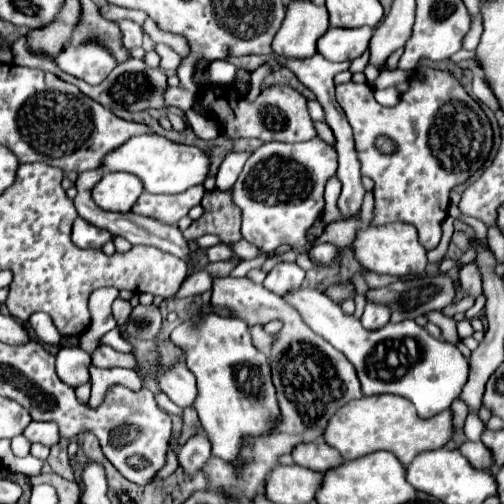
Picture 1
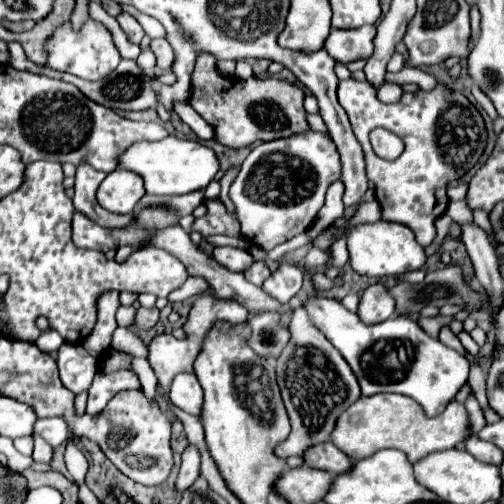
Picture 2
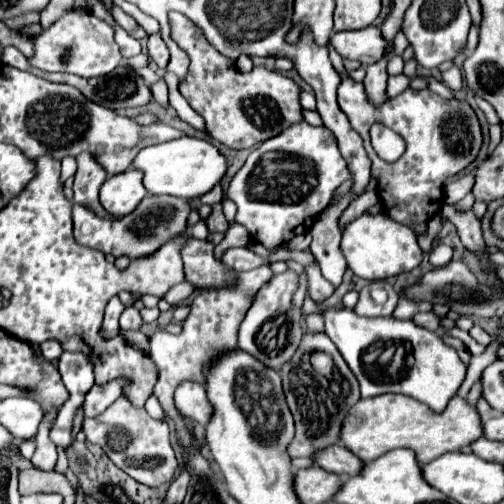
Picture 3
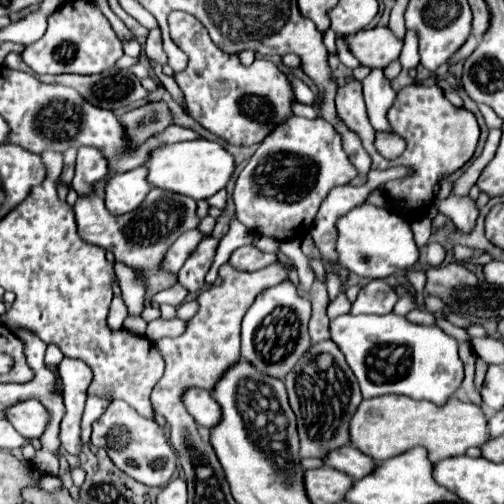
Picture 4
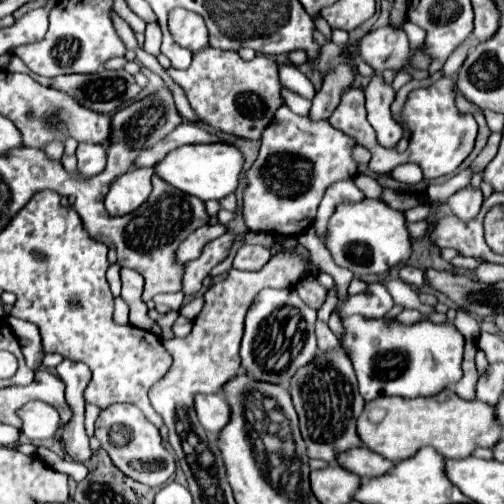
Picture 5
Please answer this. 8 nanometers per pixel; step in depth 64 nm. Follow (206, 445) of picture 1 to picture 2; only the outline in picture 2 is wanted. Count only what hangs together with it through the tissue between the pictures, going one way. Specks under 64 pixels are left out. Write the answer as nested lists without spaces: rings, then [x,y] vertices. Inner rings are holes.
[[[188,444],[182,452],[182,466],[176,480],[176,488],[186,490],[196,476],[200,476],[200,450],[194,444]]]

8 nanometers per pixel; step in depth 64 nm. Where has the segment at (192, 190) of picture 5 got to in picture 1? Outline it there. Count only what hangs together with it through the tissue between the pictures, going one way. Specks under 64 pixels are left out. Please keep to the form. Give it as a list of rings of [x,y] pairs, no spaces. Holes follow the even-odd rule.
[[[140,134],[126,140],[120,148],[108,152],[102,168],[106,172],[128,172],[138,176],[144,190],[150,194],[178,194],[204,182],[208,176],[208,156],[200,148],[176,144],[158,134]]]

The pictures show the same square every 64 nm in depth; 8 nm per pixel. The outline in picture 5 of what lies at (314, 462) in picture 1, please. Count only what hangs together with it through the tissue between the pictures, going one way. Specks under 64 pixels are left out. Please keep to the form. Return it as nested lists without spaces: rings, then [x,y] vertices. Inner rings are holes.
[[[360,446],[360,448],[350,448],[344,450],[336,456],[336,464],[352,470],[352,474],[360,476],[360,478],[372,478],[372,476],[382,476],[384,472],[388,472],[388,468],[392,468],[390,460],[384,460],[380,454],[370,452],[368,448]]]

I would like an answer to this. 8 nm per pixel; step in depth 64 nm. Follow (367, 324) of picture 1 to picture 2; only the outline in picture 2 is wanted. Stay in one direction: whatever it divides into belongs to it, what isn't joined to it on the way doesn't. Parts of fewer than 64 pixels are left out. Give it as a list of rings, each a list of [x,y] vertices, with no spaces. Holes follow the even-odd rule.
[[[372,284],[364,290],[360,300],[358,316],[364,324],[380,324],[394,314],[394,298],[388,294],[384,284]]]

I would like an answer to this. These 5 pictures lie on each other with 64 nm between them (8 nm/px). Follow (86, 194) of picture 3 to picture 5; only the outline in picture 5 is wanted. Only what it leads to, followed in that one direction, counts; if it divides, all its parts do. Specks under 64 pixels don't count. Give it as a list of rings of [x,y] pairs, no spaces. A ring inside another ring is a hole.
[[[78,144],[78,172],[82,178],[92,178],[104,170],[106,150],[100,144]]]

